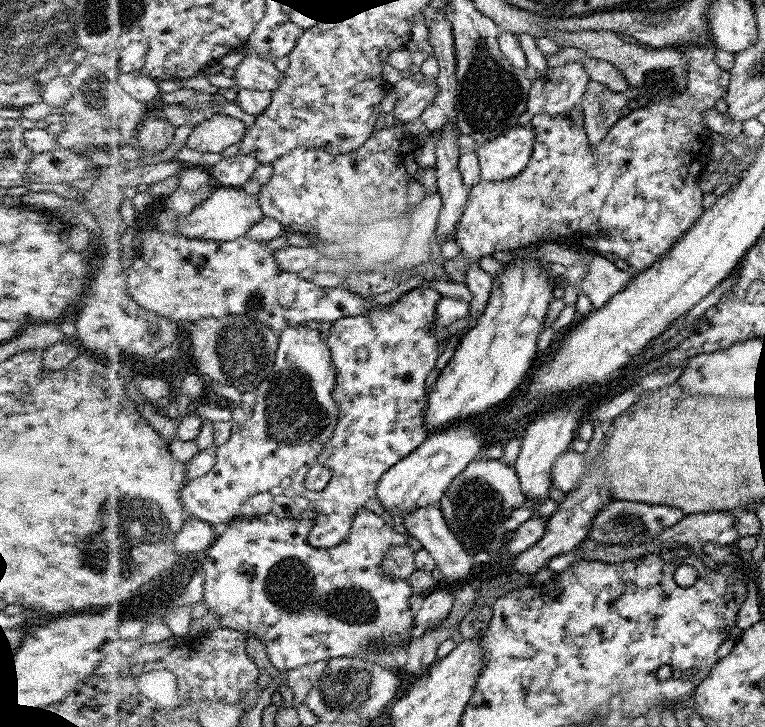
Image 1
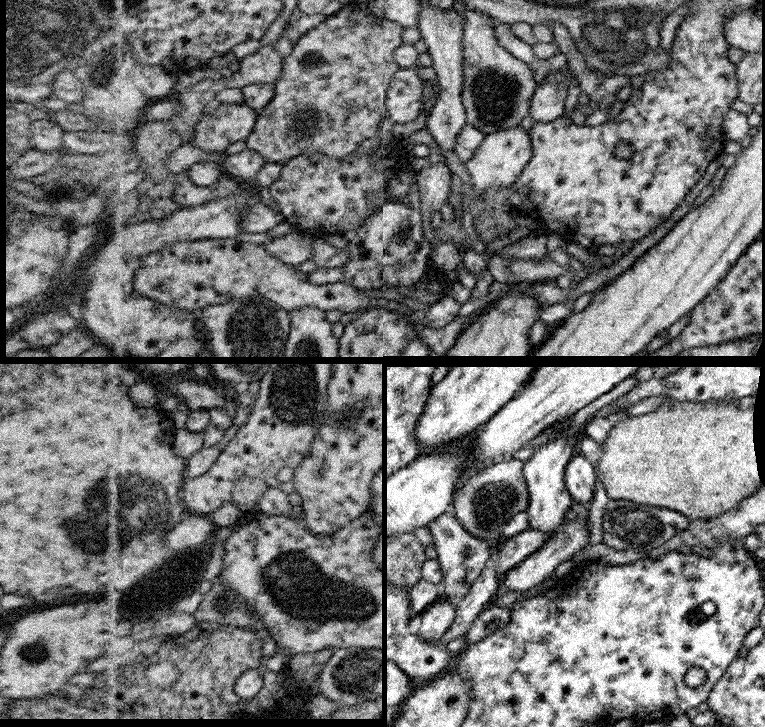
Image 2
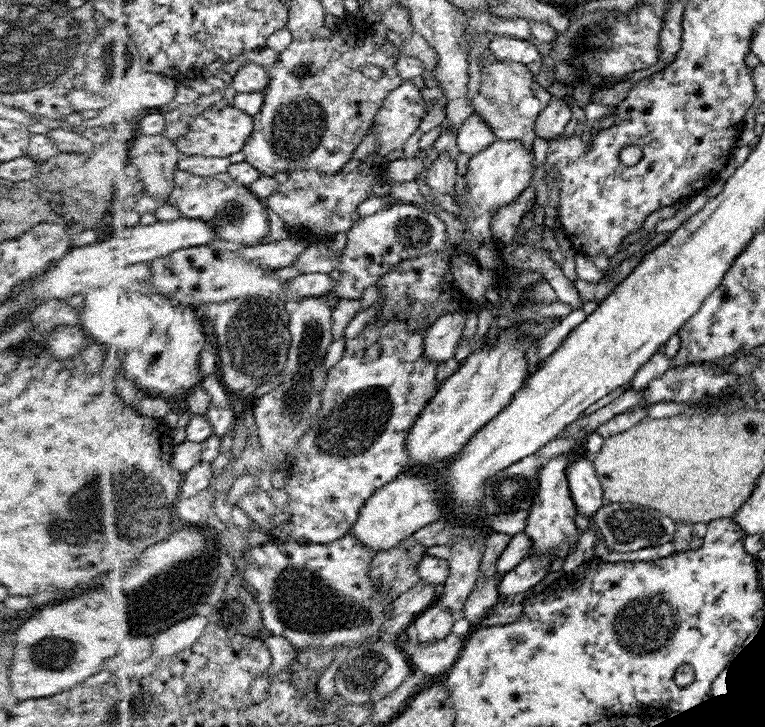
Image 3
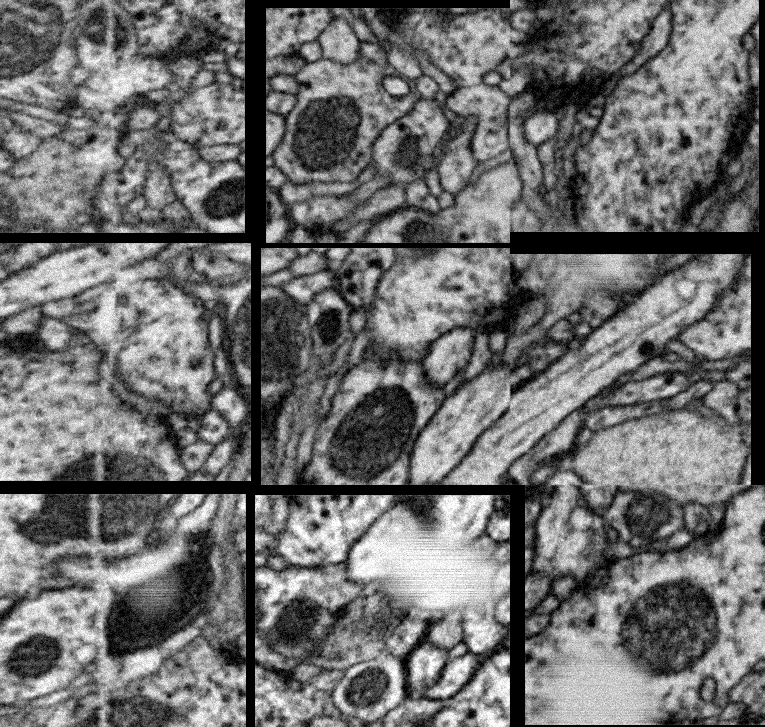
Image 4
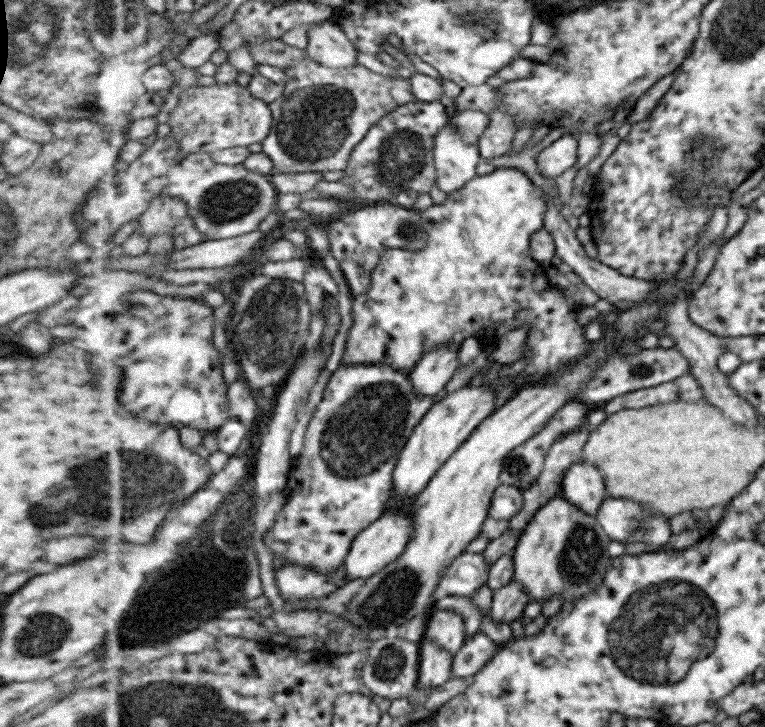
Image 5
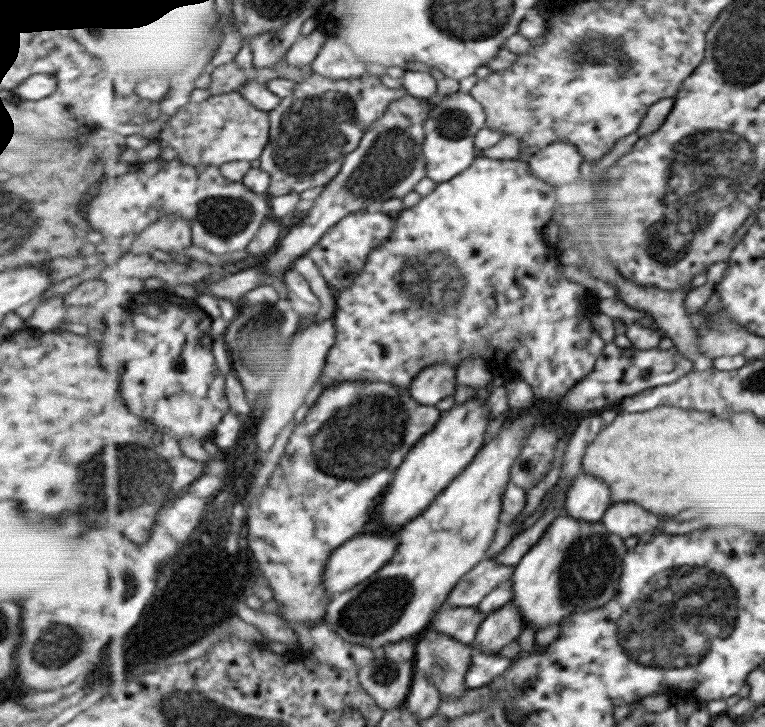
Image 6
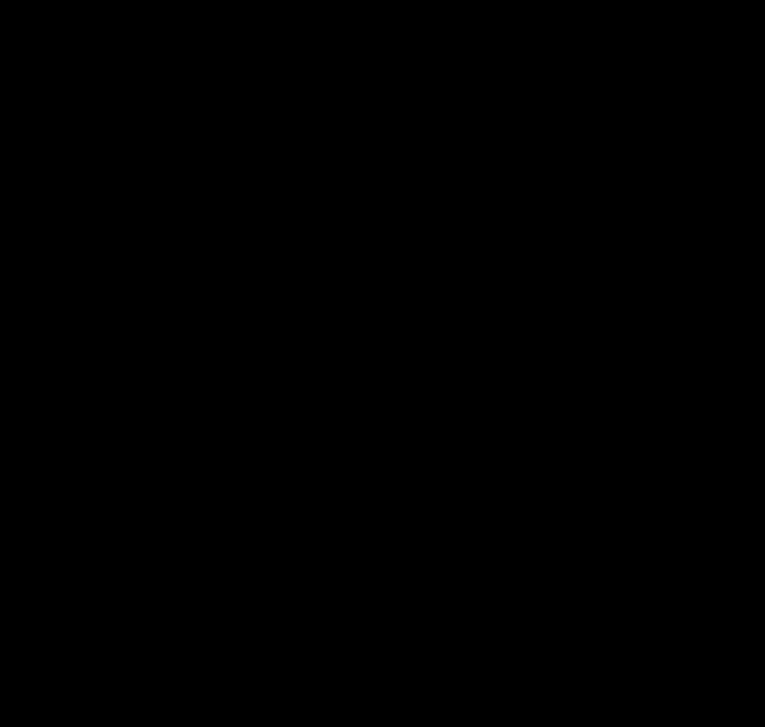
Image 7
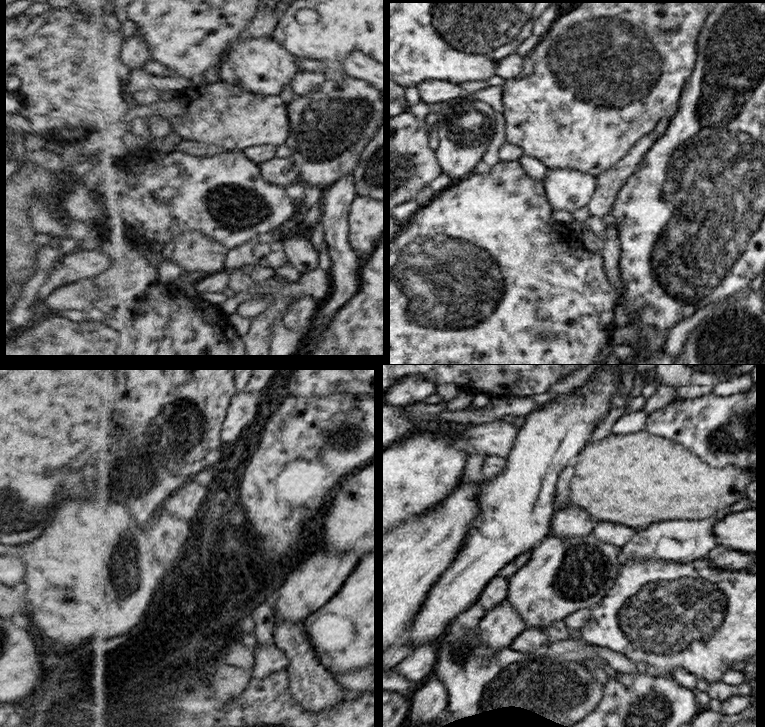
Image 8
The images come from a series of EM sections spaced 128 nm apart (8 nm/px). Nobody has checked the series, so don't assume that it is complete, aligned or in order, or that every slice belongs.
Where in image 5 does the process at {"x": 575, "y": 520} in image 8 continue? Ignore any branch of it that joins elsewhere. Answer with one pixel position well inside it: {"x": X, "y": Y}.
{"x": 582, "y": 485}

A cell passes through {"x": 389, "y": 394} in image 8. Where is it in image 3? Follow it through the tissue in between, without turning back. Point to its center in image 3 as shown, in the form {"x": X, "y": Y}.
{"x": 443, "y": 338}

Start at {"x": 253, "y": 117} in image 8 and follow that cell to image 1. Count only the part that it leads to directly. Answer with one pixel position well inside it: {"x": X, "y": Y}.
{"x": 216, "y": 135}

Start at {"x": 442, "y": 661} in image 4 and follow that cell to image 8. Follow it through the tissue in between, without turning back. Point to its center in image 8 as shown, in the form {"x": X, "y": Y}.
{"x": 429, "y": 700}

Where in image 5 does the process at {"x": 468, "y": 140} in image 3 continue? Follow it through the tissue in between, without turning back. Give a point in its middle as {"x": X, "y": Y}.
{"x": 496, "y": 140}

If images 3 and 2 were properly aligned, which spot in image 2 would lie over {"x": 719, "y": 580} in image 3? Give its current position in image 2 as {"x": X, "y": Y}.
{"x": 728, "y": 578}

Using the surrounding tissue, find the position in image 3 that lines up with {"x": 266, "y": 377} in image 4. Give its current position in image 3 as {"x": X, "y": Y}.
{"x": 251, "y": 372}

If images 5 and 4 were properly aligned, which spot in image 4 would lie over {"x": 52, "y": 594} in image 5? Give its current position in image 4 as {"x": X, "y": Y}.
{"x": 43, "y": 609}

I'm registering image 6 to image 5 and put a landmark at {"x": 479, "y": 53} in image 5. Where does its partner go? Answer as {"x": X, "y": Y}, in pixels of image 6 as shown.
{"x": 470, "y": 44}

